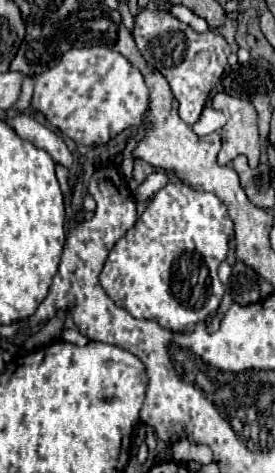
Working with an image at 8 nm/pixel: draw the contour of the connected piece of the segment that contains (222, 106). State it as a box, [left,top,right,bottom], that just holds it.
[213,93,259,169]

